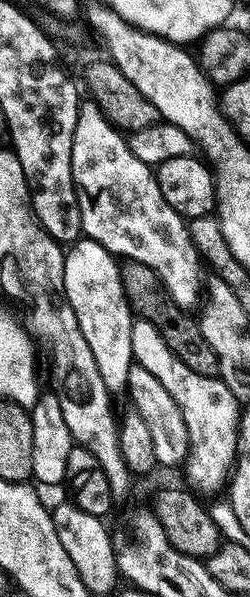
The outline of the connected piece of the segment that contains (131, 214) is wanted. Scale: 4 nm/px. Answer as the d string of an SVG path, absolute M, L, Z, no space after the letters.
M92 100L82 101L77 107L75 136L71 144L71 172L73 173L73 182L77 185L77 199L79 200L79 208L81 209L82 235L91 240L95 240L99 244L103 244L103 248L107 248L118 259L147 264L147 268L151 268L151 272L155 272L155 276L159 276L159 280L167 288L167 292L173 297L175 304L186 308L196 307L199 302L199 295L203 290L203 268L199 263L197 249L193 247L193 241L189 235L186 219L182 218L180 214L177 214L175 208L171 208L171 204L167 204L167 200L163 200L163 192L159 192L159 184L157 183L157 175L154 167L143 164L143 160L139 160L139 156L135 156L135 152L131 152L126 135L110 122L109 117Z

